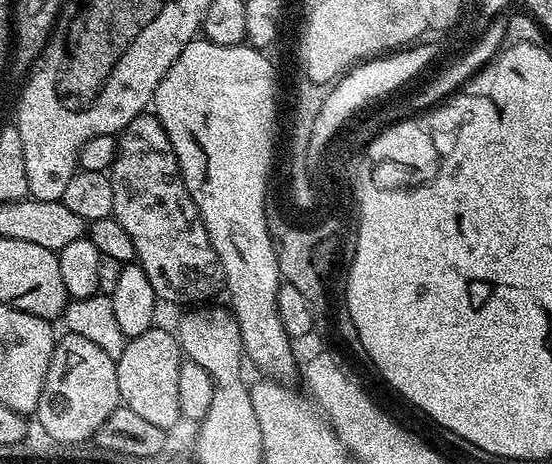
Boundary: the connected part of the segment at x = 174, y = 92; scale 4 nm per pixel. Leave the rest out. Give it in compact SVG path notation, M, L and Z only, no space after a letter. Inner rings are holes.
M198 36L193 39L192 42L187 44L187 48L183 48L183 52L179 52L179 60L175 60L175 64L171 64L171 68L167 72L167 76L163 76L163 80L159 84L159 88L157 91L153 93L153 101L151 103L152 109L155 111L155 115L158 121L161 122L163 129L166 130L167 136L170 138L171 148L174 149L174 154L178 160L178 168L181 170L181 176L185 181L187 186L187 192L190 193L191 200L195 202L195 206L198 209L199 216L202 217L203 224L206 226L207 236L210 237L211 244L214 245L215 254L218 256L219 264L222 266L222 272L224 276L224 293L229 293L229 301L228 305L231 307L231 311L234 317L237 318L237 322L239 324L239 332L242 333L242 348L244 350L244 357L254 362L255 365L258 366L259 369L262 370L262 375L268 376L273 380L283 380L284 377L291 377L293 374L293 369L296 368L297 362L293 359L293 346L294 343L291 341L289 333L283 328L283 320L279 320L279 308L277 307L277 293L279 292L279 288L283 285L283 279L281 276L281 270L278 266L278 250L277 247L274 246L274 235L271 233L271 228L269 230L269 220L265 216L265 204L267 205L267 191L270 189L269 186L269 173L273 170L273 121L277 118L277 74L273 71L273 66L269 63L268 53L262 52L260 50L256 50L254 46L248 44L238 44L236 46L224 46L223 44L215 44L211 41L211 39L206 38L204 36Z

